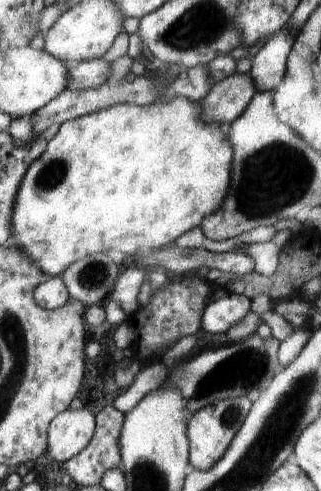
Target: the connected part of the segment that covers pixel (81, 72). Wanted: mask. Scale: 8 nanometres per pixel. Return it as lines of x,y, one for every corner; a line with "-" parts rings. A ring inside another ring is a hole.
103,59
81,61
68,66
68,89
86,91
107,81
111,63

